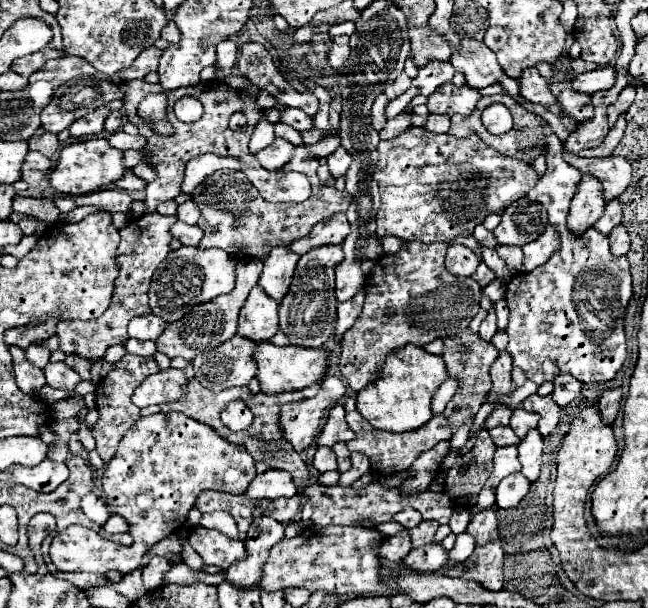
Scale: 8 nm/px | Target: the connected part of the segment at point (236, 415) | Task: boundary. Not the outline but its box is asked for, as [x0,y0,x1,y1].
[221,400,253,430]

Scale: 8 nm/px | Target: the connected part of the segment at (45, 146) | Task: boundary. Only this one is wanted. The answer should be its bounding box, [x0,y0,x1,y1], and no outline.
[28,132,60,158]

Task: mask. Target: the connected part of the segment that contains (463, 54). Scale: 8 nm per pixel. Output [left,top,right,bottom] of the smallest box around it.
[450,38,524,100]

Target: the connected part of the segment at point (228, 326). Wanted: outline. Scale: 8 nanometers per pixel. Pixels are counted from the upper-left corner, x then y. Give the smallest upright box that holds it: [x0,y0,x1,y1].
[156,258,262,360]

